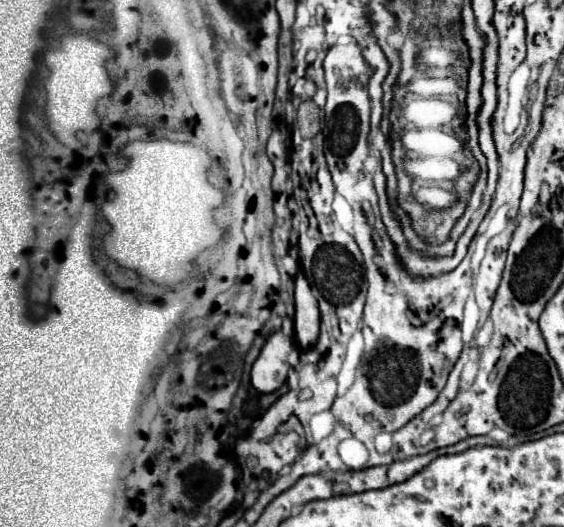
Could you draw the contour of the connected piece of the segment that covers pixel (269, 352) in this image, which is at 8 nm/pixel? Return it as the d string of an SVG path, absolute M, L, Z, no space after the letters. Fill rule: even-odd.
M275 331L263 345L257 361L251 369L251 383L261 393L273 393L287 381L287 355L291 351L291 341Z

